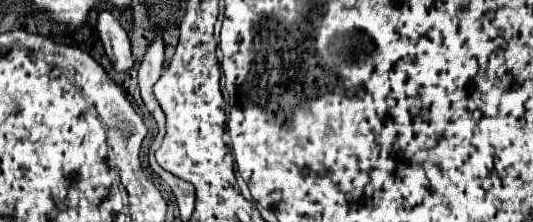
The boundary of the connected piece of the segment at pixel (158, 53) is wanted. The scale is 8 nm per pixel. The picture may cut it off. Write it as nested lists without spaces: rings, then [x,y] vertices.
[[[154,32],[152,40],[146,48],[146,54],[140,62],[140,68],[138,68],[138,86],[140,86],[140,96],[142,96],[148,112],[154,116],[154,120],[160,126],[160,134],[164,132],[164,112],[158,106],[156,98],[152,96],[152,86],[162,76],[162,64],[164,64],[164,40],[162,40],[160,32]]]

